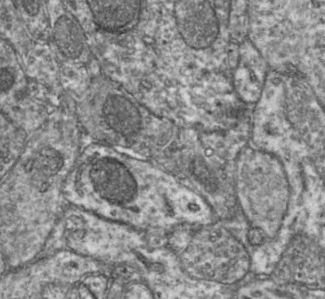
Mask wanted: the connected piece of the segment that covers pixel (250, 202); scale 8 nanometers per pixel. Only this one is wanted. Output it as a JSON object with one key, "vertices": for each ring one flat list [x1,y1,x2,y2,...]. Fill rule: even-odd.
{"vertices":[[252,145,244,147,237,158,236,197,250,226,261,230,267,239,274,238,278,234,289,201,289,184,279,159]]}

